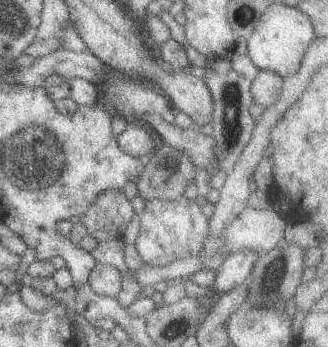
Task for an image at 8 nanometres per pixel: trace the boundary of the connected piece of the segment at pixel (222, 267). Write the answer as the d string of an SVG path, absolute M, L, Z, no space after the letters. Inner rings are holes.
M237 251L229 254L215 269L213 287L219 294L243 285L249 278L251 267L258 254L255 251Z

